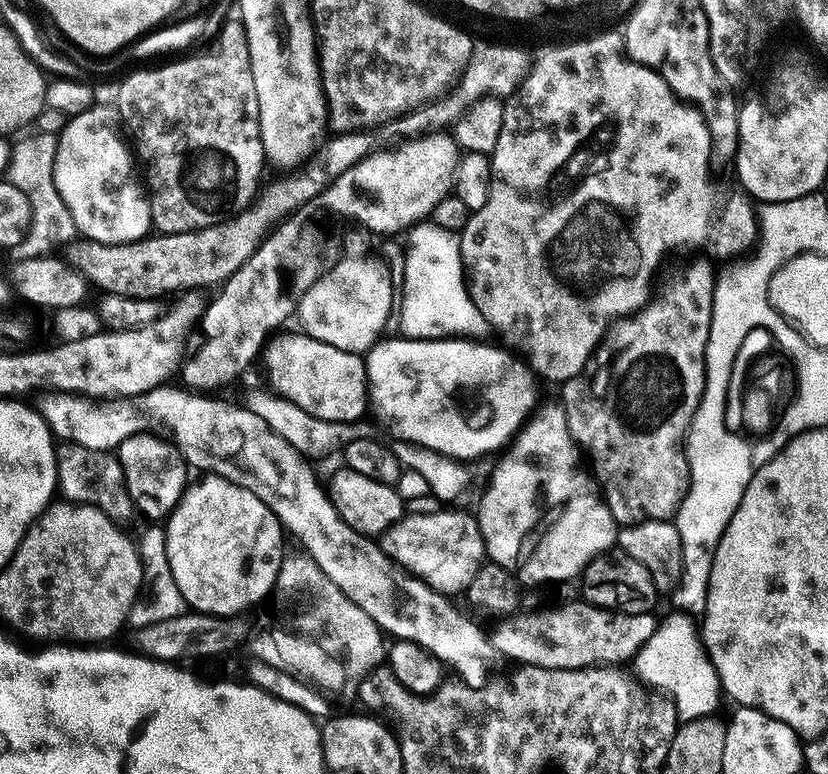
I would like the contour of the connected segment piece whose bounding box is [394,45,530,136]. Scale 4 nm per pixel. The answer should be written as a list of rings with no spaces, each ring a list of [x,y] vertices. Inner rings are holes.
[[[521,47],[493,48],[486,50],[474,48],[472,58],[468,61],[468,67],[464,69],[451,94],[445,94],[435,102],[429,102],[397,119],[394,127],[398,131],[409,134],[427,133],[429,130],[444,130],[455,125],[466,109],[475,104],[481,98],[508,98],[520,87],[528,75],[530,67],[529,53]],[[453,95],[453,96],[452,96]],[[449,124],[449,126],[447,125]]]

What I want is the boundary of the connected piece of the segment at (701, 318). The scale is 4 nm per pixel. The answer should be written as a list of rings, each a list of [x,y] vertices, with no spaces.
[[[698,276],[696,280],[686,280],[684,286],[674,286],[674,294],[661,291],[657,295],[657,300],[656,297],[649,299],[648,303],[639,312],[613,323],[606,333],[606,339],[599,345],[600,365],[593,370],[592,377],[581,388],[575,388],[577,385],[572,382],[563,385],[564,401],[562,401],[562,407],[564,417],[568,420],[568,429],[572,435],[572,440],[583,449],[587,459],[588,456],[592,459],[592,468],[590,464],[591,475],[604,497],[605,504],[612,511],[612,517],[618,522],[662,520],[671,517],[676,509],[680,507],[680,500],[688,490],[686,437],[688,427],[692,425],[692,419],[700,405],[700,399],[704,396],[704,347],[710,334],[712,298],[716,291],[716,281],[717,279],[714,276]]]

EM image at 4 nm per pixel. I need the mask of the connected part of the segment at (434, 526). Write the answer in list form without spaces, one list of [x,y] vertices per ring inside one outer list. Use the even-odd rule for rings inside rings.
[[[409,511],[397,524],[390,526],[383,536],[379,537],[378,543],[384,553],[392,557],[405,572],[410,572],[420,580],[425,580],[434,591],[443,592],[449,598],[455,597],[455,592],[467,593],[481,564],[486,560],[479,519],[475,515],[467,516],[464,512]]]

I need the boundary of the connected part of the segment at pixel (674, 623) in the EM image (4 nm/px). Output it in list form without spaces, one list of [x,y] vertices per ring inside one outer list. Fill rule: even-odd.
[[[679,610],[669,613],[665,620],[661,619],[657,623],[654,634],[636,653],[635,675],[649,689],[667,694],[676,705],[676,714],[681,721],[696,720],[700,716],[708,716],[717,711],[716,702],[722,698],[720,679],[716,676],[712,661],[708,659],[708,653],[704,650],[697,621],[695,624],[691,615]]]

